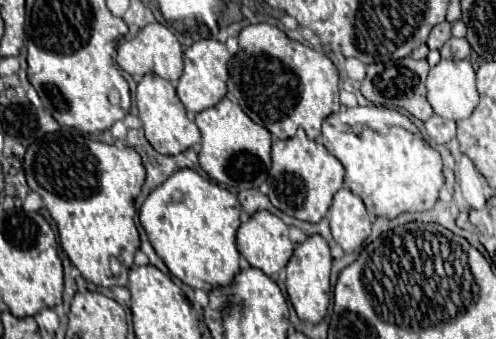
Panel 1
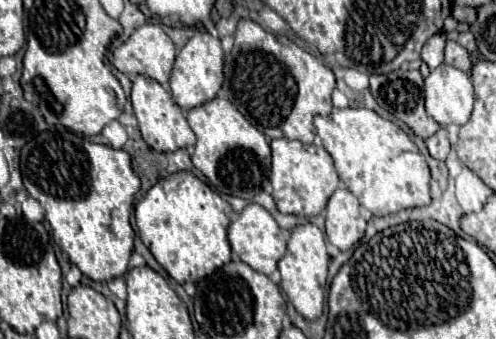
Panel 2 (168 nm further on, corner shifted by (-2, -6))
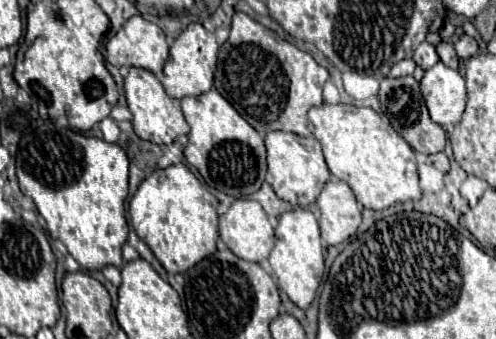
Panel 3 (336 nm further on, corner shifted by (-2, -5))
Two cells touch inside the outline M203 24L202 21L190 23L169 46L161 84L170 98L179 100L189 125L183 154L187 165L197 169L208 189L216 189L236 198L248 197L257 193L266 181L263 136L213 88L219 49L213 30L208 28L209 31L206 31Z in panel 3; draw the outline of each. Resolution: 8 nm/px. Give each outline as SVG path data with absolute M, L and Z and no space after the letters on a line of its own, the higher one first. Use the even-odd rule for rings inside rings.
M202 21L190 23L181 31L180 35L174 39L173 44L169 46L169 56L164 64L161 84L162 87L164 87L165 93L167 93L170 98L180 100L184 97L198 97L201 93L206 93L206 91L213 88L214 72L216 70L219 49L213 30L208 28L209 31L206 31L206 29L202 27L203 24Z
M216 88L198 97L184 97L179 100L179 105L189 125L183 155L187 165L195 167L202 176L204 185L236 198L257 193L267 176L263 136L240 116Z

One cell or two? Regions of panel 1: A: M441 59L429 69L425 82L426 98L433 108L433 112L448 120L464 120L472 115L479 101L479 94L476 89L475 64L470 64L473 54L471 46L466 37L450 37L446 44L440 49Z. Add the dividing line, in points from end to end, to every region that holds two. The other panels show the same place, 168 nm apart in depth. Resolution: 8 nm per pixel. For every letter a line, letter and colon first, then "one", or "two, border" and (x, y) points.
A: two, border (441, 59), (455, 59), (469, 59)

